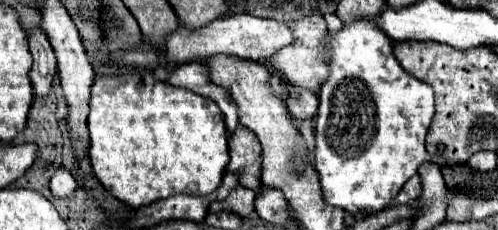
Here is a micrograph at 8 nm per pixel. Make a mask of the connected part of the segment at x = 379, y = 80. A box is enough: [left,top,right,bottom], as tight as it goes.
[316,20,434,212]

